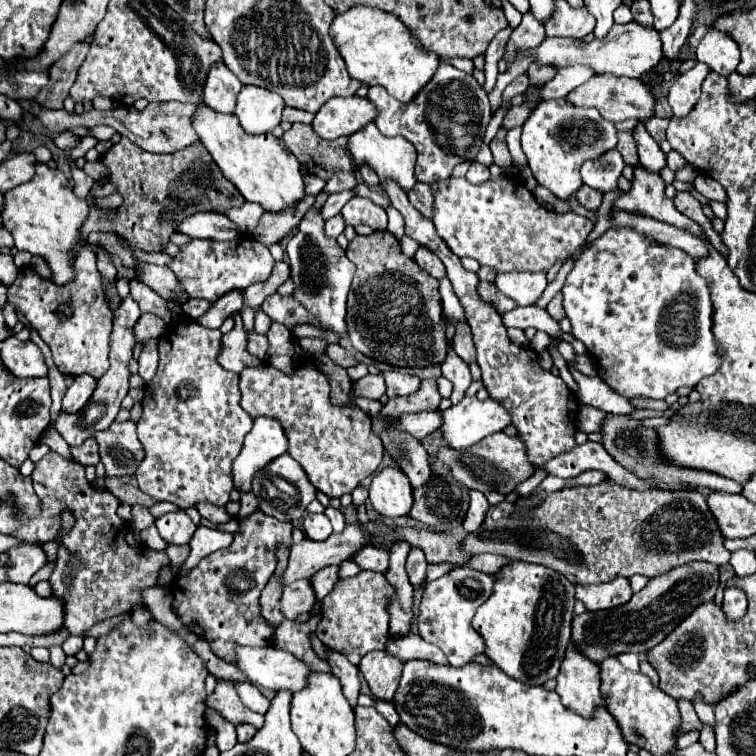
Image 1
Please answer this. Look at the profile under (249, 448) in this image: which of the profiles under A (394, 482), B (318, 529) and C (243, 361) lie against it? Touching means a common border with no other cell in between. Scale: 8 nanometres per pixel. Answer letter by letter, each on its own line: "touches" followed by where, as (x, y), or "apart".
A: apart
B: apart
C: apart

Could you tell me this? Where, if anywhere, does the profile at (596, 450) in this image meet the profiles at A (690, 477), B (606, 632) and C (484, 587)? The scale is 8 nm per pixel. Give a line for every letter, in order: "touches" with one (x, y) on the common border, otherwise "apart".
A: touches (625, 468)
B: apart
C: apart

